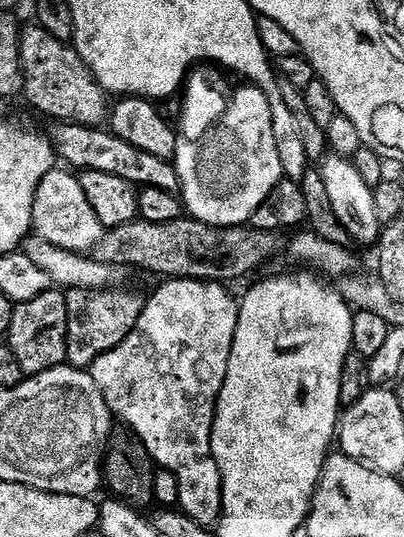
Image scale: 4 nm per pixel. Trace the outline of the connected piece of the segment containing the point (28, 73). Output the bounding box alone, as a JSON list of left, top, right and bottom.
[18,23,108,127]

